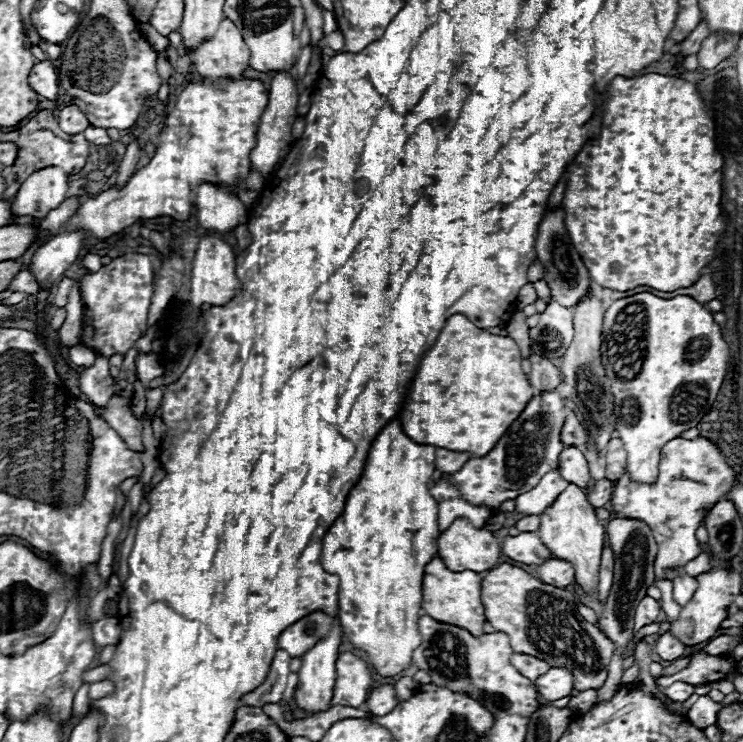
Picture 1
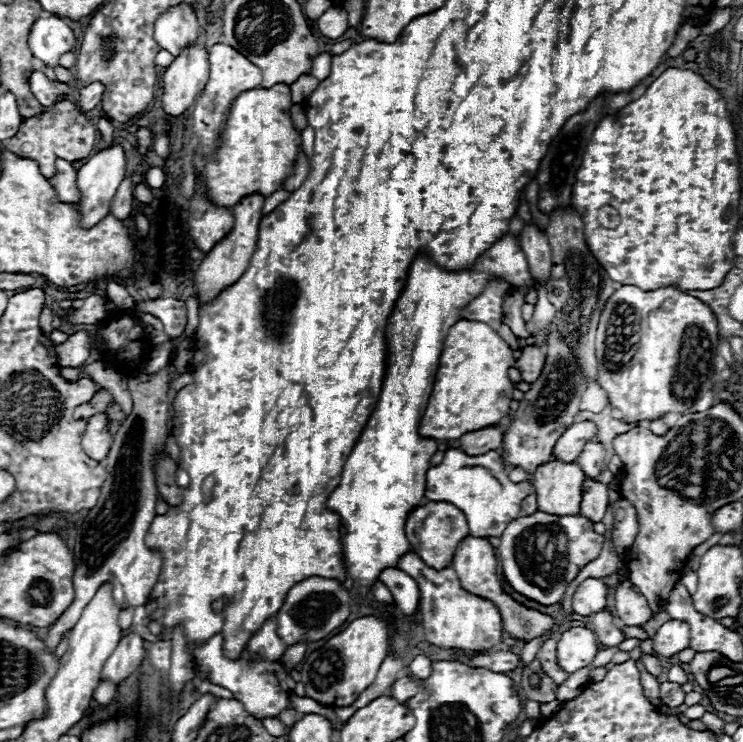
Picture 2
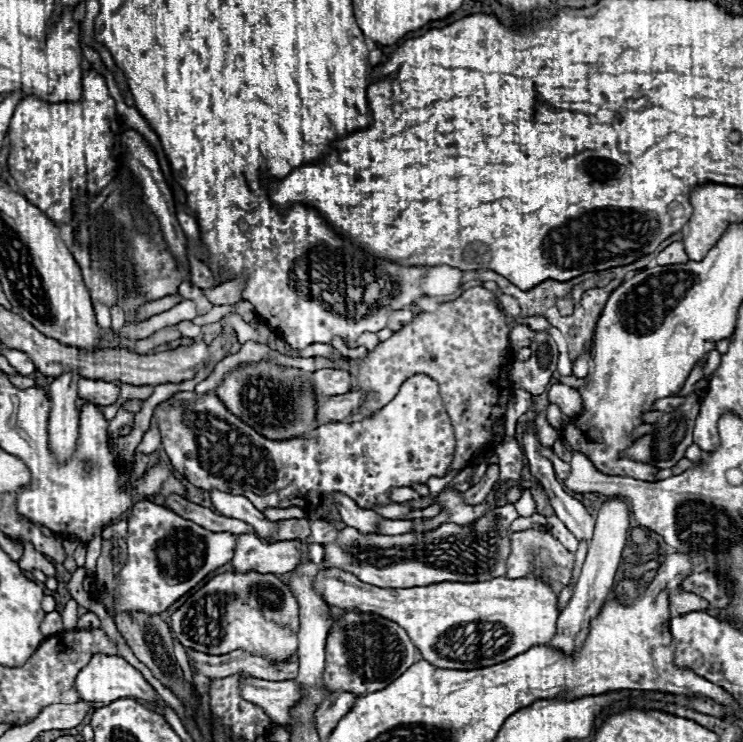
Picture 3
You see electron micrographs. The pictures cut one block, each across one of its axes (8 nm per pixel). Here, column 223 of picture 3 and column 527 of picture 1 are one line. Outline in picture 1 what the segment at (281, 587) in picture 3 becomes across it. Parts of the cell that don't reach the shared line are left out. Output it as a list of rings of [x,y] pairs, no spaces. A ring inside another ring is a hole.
[[[498,564],[484,574],[480,598],[486,608],[486,620],[498,632],[510,636],[514,652],[526,652],[546,660],[550,666],[568,668],[576,678],[574,688],[580,692],[598,690],[604,684],[614,644],[578,614],[574,592],[544,584],[512,564]]]

